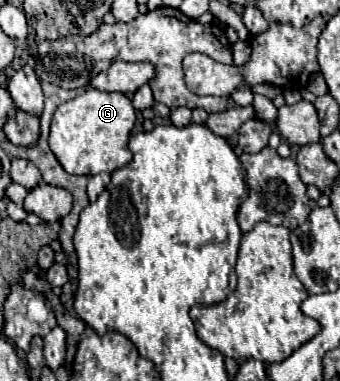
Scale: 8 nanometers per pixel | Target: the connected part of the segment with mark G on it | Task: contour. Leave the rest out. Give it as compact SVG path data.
M87 88L81 96L75 96L73 100L61 104L55 110L53 120L51 120L49 148L67 174L77 174L77 176L95 176L95 174L103 174L103 172L111 174L113 170L127 166L131 162L131 152L127 148L127 142L129 142L133 124L135 124L135 110L131 106L131 100L125 94Z

